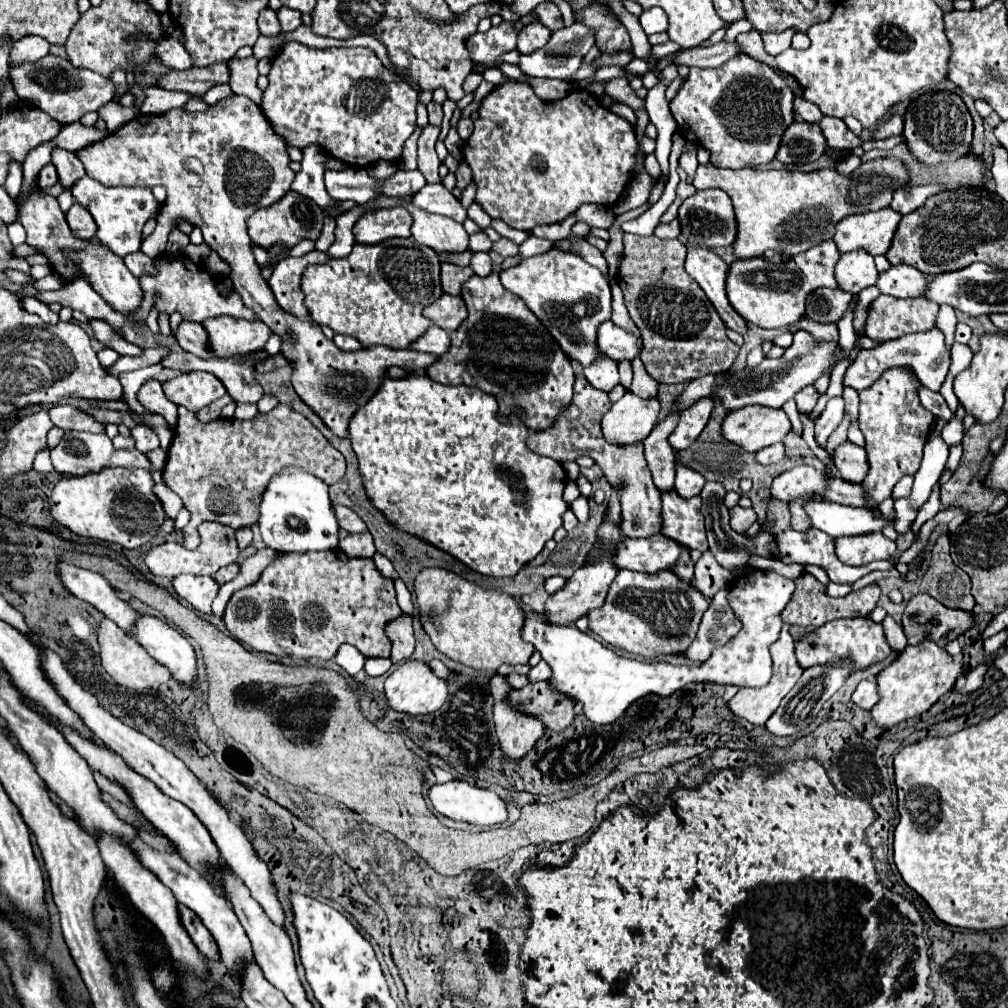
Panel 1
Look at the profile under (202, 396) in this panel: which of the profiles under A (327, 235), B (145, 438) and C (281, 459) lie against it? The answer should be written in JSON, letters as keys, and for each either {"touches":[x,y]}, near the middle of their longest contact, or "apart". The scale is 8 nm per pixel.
{"A":"apart","B":"apart","C":{"touches":[187,407]}}

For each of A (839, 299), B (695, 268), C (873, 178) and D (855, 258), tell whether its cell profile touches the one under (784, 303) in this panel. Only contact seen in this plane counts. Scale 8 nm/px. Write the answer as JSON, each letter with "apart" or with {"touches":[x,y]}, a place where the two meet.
{"A":{"touches":[812,291]},"B":{"touches":[728,299]},"C":{"touches":[811,248]},"D":{"touches":[834,273]}}

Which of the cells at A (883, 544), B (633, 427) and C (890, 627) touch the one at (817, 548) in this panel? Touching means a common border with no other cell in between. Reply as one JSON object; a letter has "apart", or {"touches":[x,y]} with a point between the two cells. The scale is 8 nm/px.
{"A":{"touches":[852,565]},"B":"apart","C":"apart"}

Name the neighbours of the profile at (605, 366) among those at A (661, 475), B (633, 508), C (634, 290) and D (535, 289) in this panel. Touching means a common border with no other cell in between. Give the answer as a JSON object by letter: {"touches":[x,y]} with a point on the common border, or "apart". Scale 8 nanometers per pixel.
{"A":"apart","B":{"touches":[591,382]},"C":"apart","D":{"touches":[593,360]}}

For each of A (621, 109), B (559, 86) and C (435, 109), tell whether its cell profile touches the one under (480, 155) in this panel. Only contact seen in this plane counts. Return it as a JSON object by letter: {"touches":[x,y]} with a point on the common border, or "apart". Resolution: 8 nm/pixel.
{"A":{"touches":[621,117]},"B":{"touches":[544,99]},"C":"apart"}

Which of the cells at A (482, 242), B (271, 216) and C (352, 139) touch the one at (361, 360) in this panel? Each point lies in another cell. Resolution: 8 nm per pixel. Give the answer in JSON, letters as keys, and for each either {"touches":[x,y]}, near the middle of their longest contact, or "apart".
{"A":"apart","B":{"touches":[255,212]},"C":{"touches":[273,125]}}

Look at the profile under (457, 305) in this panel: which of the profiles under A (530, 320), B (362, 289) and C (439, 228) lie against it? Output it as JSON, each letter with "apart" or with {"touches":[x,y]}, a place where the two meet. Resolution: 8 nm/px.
{"A":{"touches":[466,315]},"B":{"touches":[427,306]},"C":"apart"}

